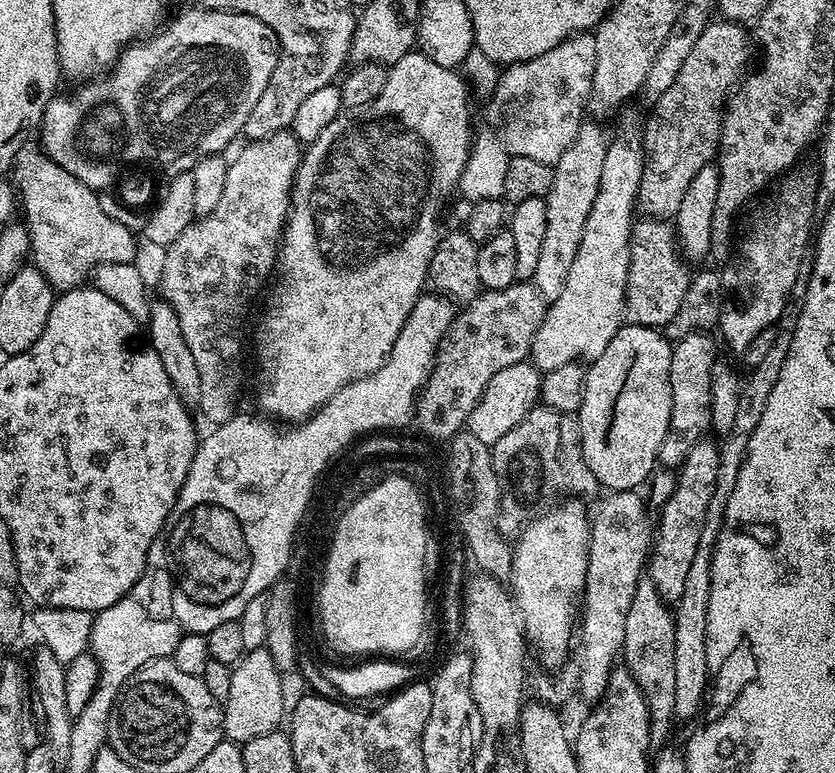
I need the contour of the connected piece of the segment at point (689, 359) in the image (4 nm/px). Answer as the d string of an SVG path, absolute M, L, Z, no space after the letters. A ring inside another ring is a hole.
M697 330L686 334L672 345L670 358L670 426L662 438L659 463L665 469L676 470L686 462L690 446L707 437L711 429L711 371L718 361L716 344L709 333Z

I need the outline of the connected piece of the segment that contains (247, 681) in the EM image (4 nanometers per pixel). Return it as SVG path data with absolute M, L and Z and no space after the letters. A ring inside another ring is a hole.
M267 647L255 648L244 653L237 664L231 665L230 698L222 701L224 710L224 735L234 744L243 746L250 738L259 738L261 734L270 734L281 727L286 720L286 705L282 698L282 678L278 666L274 666L274 658L268 653Z

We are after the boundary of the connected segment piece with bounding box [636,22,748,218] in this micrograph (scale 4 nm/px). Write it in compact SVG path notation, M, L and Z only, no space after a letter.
M740 22L709 24L706 30L702 30L702 38L698 38L696 45L690 49L682 70L678 70L678 78L674 78L672 85L666 89L666 94L655 97L653 104L656 105L652 108L652 117L643 121L644 172L641 174L636 195L637 209L645 217L675 217L694 174L698 174L717 155L724 105L730 93L737 87L745 71L743 68L748 64L748 36L744 33L744 28L745 25Z

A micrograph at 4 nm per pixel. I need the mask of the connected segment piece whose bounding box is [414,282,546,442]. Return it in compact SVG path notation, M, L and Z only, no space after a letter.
M517 282L502 290L484 290L474 299L467 301L453 318L448 333L444 335L440 349L436 352L432 373L428 375L428 380L420 389L414 413L415 427L420 427L422 430L420 432L429 441L451 440L467 425L469 414L474 410L478 398L482 398L482 390L486 390L486 382L490 382L490 378L494 378L498 370L506 370L506 366L523 364L529 359L532 343L538 326L544 321L545 311L546 301L531 282Z

